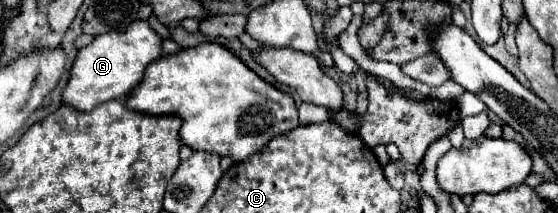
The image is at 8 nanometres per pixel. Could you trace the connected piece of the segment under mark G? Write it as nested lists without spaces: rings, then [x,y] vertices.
[[[148,20],[132,22],[122,30],[96,36],[88,46],[78,50],[72,64],[68,84],[62,92],[62,104],[78,112],[90,112],[94,106],[108,100],[124,100],[142,80],[146,66],[162,56],[162,38],[150,28]]]

